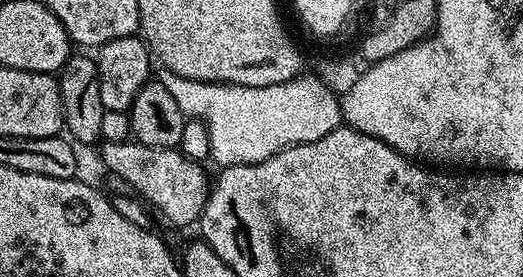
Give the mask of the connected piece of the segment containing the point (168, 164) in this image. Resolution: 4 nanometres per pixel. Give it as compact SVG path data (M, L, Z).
M135 141L104 143L100 159L108 166L108 175L122 177L131 185L133 192L153 212L165 215L176 227L188 227L197 222L208 200L210 175L203 171L195 159L186 157L179 149L151 147Z

